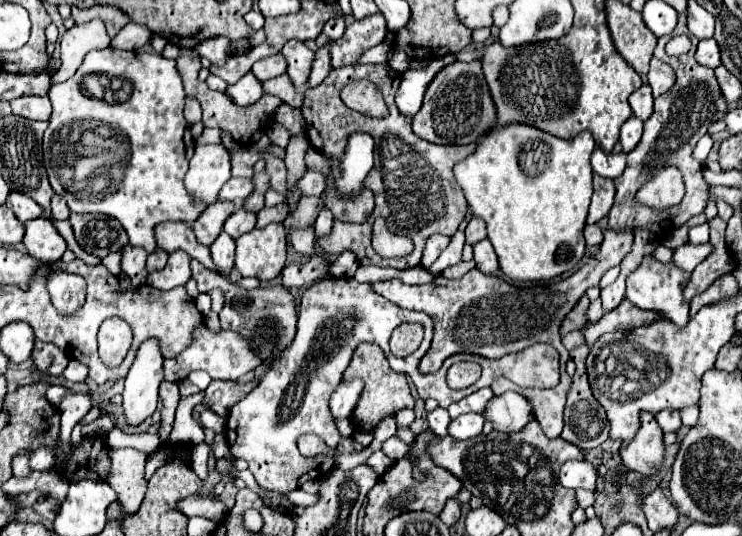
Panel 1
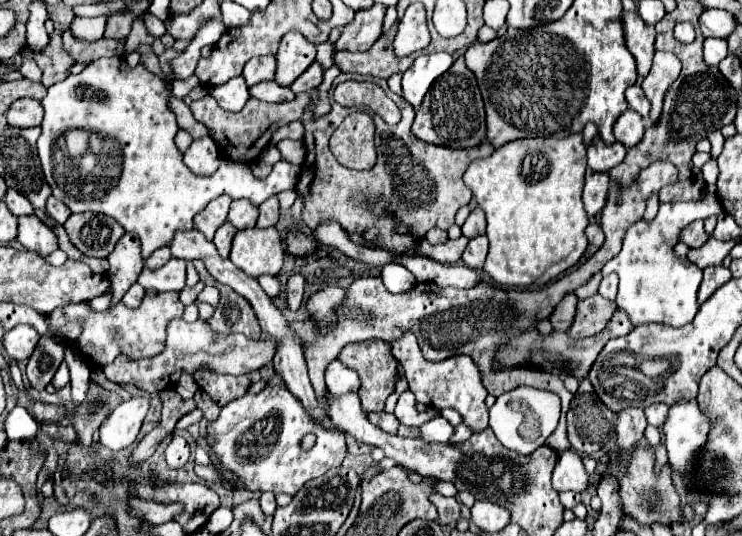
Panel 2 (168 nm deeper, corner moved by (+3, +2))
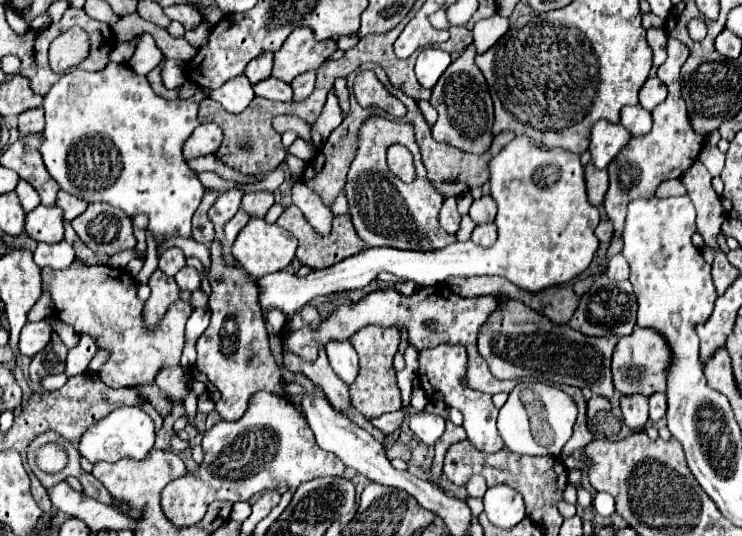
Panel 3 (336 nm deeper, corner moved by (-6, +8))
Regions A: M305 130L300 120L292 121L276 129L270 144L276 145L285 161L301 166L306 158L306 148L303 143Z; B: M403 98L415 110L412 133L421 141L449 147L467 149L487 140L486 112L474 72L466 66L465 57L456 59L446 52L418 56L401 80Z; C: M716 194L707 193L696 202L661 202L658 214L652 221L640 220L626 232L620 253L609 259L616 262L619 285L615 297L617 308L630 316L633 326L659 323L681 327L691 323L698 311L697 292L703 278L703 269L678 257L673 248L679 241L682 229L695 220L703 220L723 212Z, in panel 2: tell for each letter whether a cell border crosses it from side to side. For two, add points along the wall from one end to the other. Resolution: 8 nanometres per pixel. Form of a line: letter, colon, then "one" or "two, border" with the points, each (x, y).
A: two, border (302, 140), (282, 138), (275, 144)
B: two, border (455, 62), (431, 84), (420, 104), (414, 109)
C: one

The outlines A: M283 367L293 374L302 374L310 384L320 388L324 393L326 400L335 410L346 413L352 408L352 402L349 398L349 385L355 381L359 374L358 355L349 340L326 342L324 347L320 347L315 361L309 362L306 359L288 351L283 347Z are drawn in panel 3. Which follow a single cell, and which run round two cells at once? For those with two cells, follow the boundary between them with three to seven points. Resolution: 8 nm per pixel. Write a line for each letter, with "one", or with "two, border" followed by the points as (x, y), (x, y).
A: two, border (324, 347), (328, 364), (348, 385)

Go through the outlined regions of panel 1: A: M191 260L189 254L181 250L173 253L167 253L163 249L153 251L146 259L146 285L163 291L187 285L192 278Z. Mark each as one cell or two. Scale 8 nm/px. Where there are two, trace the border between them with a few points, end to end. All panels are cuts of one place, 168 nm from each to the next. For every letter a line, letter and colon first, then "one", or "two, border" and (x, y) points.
A: two, border (170, 253), (160, 269), (148, 273)

